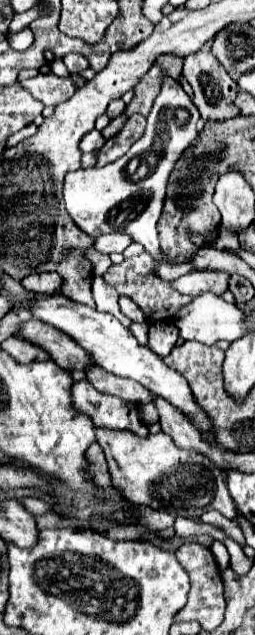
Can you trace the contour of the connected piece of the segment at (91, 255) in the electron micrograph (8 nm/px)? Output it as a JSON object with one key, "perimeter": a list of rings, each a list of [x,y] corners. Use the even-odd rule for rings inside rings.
{"perimeter":[[[94,247],[86,249],[86,251],[84,251],[84,256],[92,263],[93,274],[95,276],[104,275],[112,265],[109,256],[96,251]]]}

